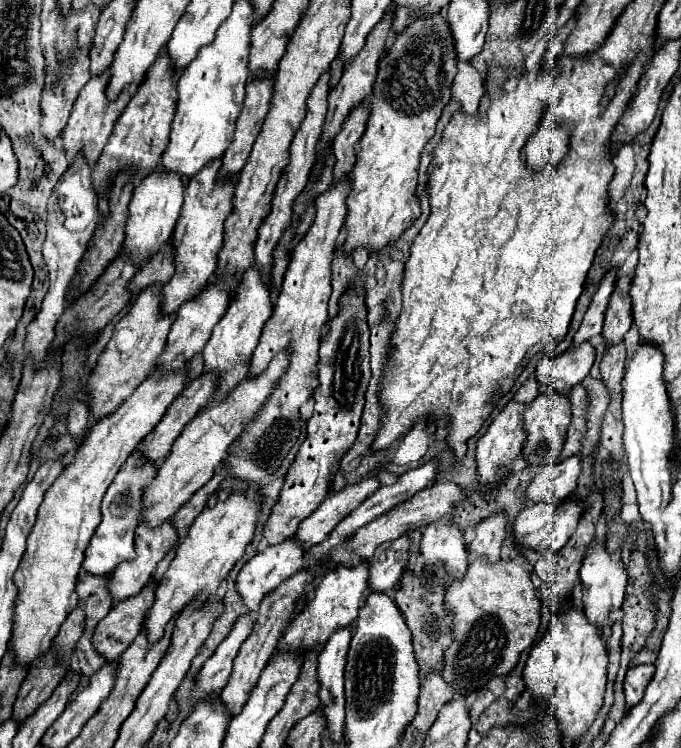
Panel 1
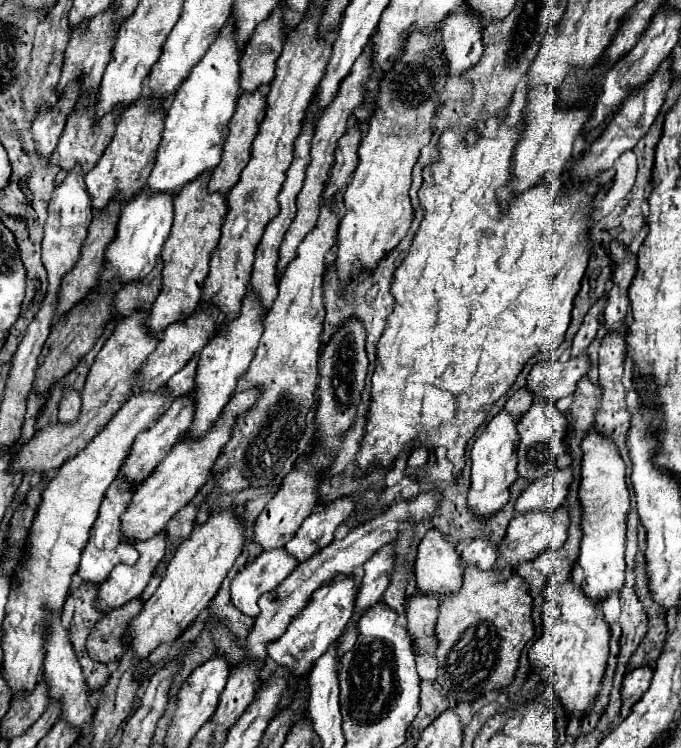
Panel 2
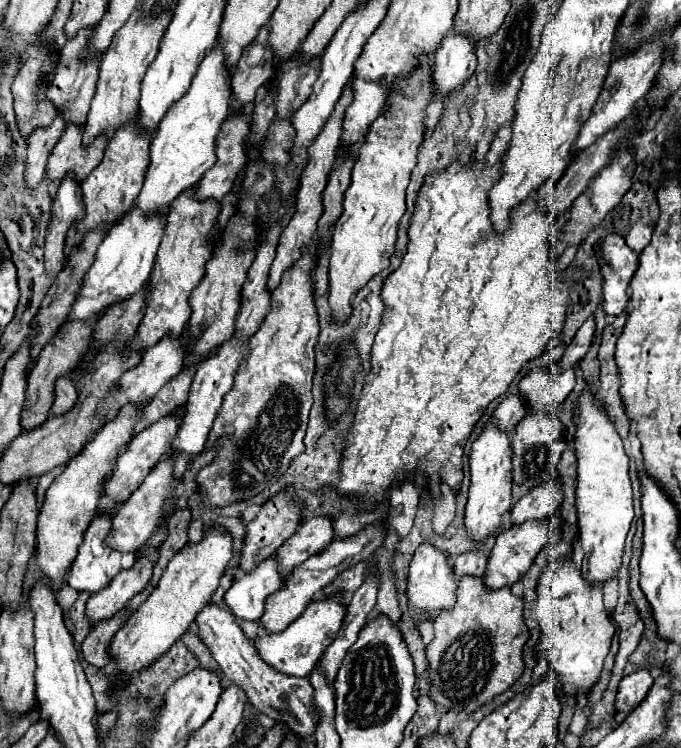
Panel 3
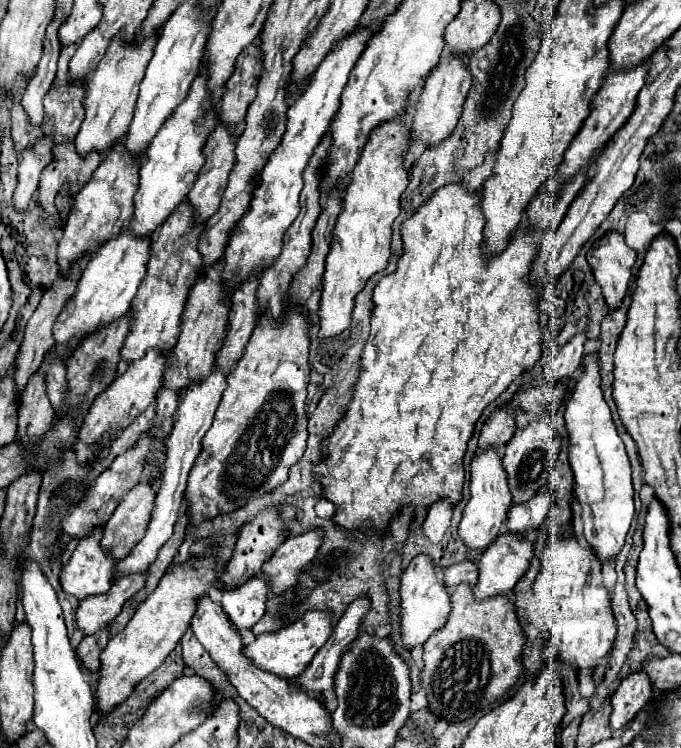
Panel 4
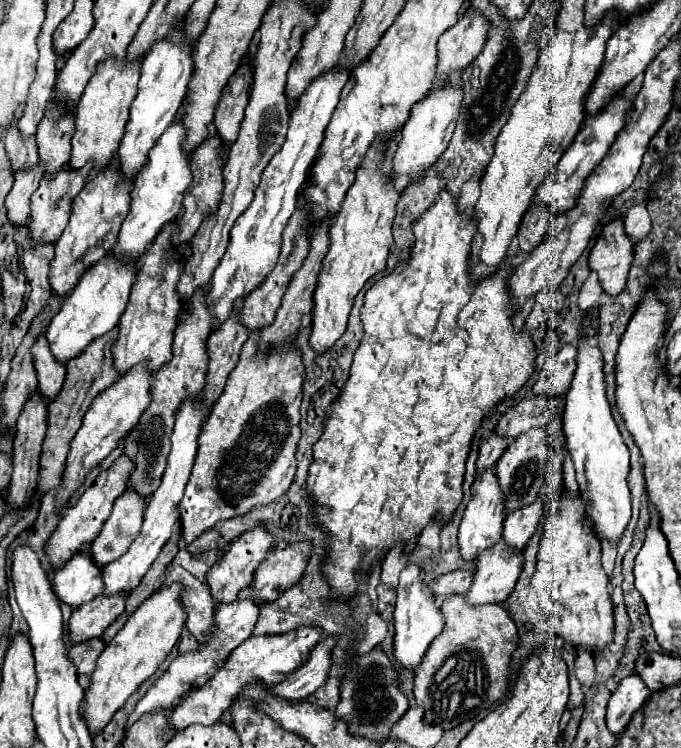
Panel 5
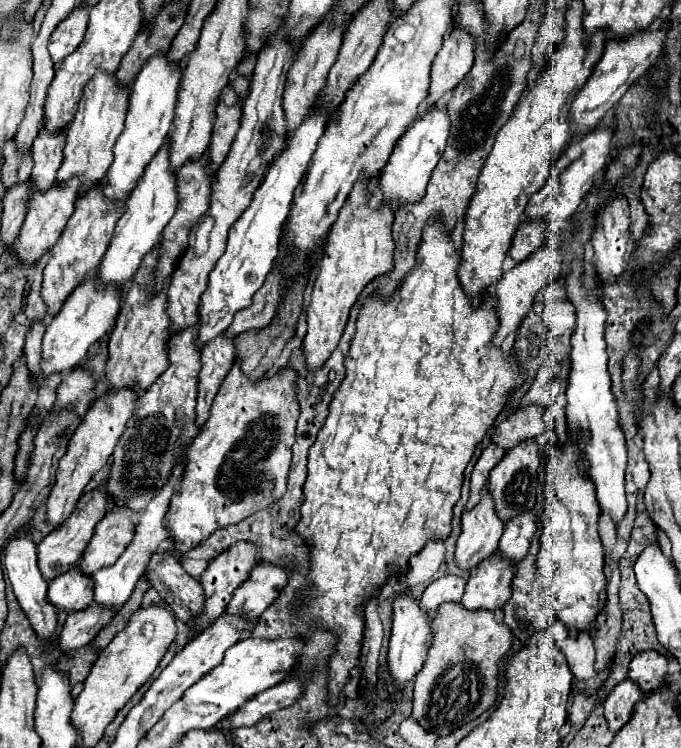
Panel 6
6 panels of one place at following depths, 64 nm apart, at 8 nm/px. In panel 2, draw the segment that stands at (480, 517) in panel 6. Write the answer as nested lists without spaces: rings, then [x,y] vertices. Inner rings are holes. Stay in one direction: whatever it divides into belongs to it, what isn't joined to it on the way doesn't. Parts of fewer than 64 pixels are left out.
[[[502,410],[494,420],[488,422],[484,434],[480,434],[472,446],[472,488],[468,494],[470,508],[480,516],[490,516],[500,510],[508,502],[508,486],[518,478],[516,464],[518,464],[518,442],[520,434],[516,430],[518,420]]]

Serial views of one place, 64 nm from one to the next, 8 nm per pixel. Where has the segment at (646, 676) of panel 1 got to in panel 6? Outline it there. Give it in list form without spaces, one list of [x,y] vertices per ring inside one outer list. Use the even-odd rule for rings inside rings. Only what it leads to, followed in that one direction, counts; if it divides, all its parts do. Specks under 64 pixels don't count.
[[[626,678],[622,680],[604,700],[604,716],[608,722],[610,732],[618,732],[632,716],[632,710],[636,706],[636,702],[644,696],[644,692],[640,690],[640,686]]]

